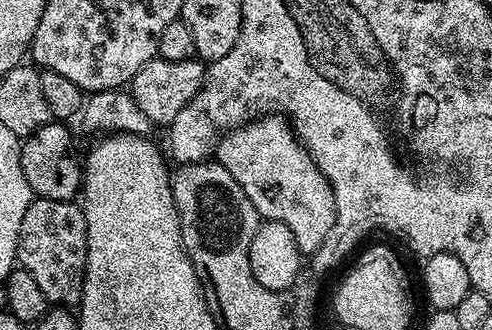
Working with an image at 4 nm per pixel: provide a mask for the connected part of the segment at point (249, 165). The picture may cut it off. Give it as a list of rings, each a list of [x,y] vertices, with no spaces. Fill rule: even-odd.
[[[265,115],[224,134],[216,152],[219,164],[234,175],[254,203],[256,212],[266,221],[281,221],[294,231],[301,254],[311,255],[322,247],[330,227],[336,222],[336,200],[332,184],[296,136],[296,130],[283,116]]]

